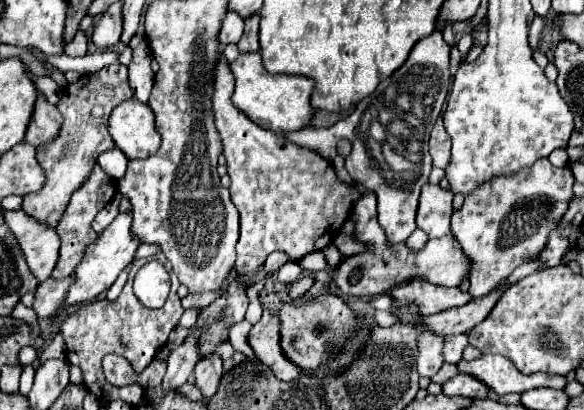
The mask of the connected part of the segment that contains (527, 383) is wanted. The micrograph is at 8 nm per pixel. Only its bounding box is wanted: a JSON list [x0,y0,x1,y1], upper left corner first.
[458,356,566,394]

